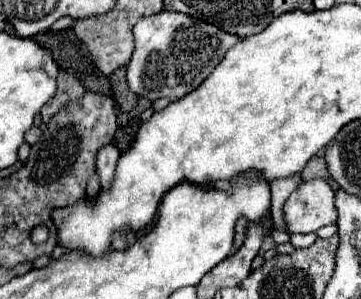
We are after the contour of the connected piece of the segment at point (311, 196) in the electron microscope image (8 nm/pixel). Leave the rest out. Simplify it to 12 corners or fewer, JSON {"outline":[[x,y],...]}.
{"outline":[[323,178],[303,182],[287,198],[289,234],[337,222],[335,192]]}

